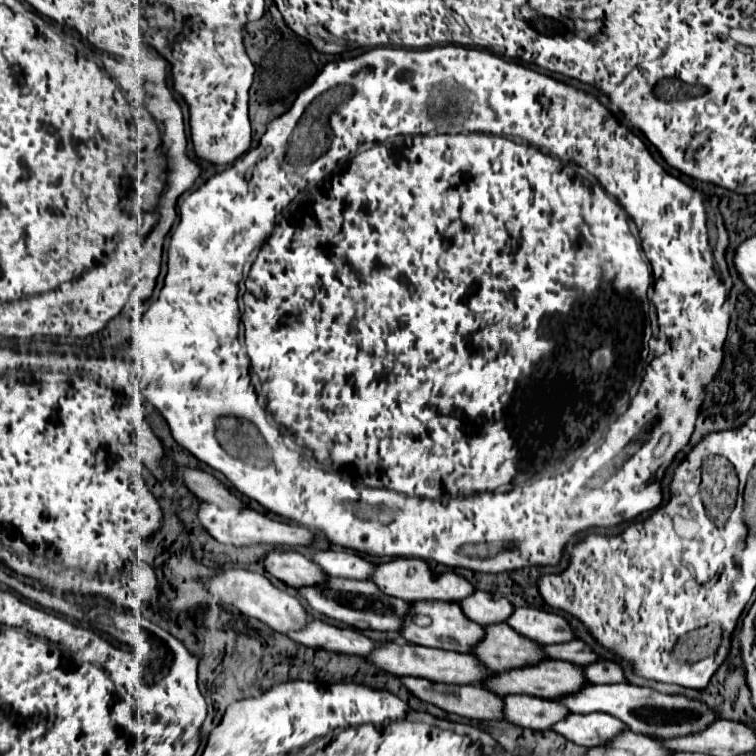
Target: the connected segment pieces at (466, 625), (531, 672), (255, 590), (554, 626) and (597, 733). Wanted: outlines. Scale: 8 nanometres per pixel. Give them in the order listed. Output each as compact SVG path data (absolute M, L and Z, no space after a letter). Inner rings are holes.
M423 600L423 602L413 602L411 604L411 612L413 614L425 614L431 618L429 626L417 626L411 624L411 616L405 618L405 626L401 630L401 636L407 642L419 644L419 646L429 646L429 648L441 648L441 650L453 650L453 652L471 652L471 648L475 644L481 642L481 638L485 636L485 630L475 624L473 620L469 620L457 602L431 602L431 600Z
M543 660L535 666L525 666L519 670L509 670L505 674L497 674L491 676L489 680L485 680L485 688L505 696L505 694L529 694L529 696L539 696L539 698L547 698L547 700L555 700L561 696L571 696L577 694L579 690L583 690L589 682L585 680L583 668L571 662L563 662L563 660Z
M227 570L227 572L221 572L215 578L207 578L205 584L211 590L211 594L215 594L221 602L233 604L245 616L257 618L257 620L269 624L273 630L277 630L281 634L287 634L287 632L293 632L293 630L297 632L297 630L301 630L301 628L305 628L309 624L309 614L301 606L301 602L295 596L291 596L291 594L275 588L265 576L261 576L257 572Z
M517 608L507 624L545 646L575 640L575 632L563 616L537 608Z
M593 712L593 714L569 714L565 720L557 722L553 730L567 740L593 748L593 746L603 746L609 744L615 736L619 736L627 726L609 714L603 712Z

